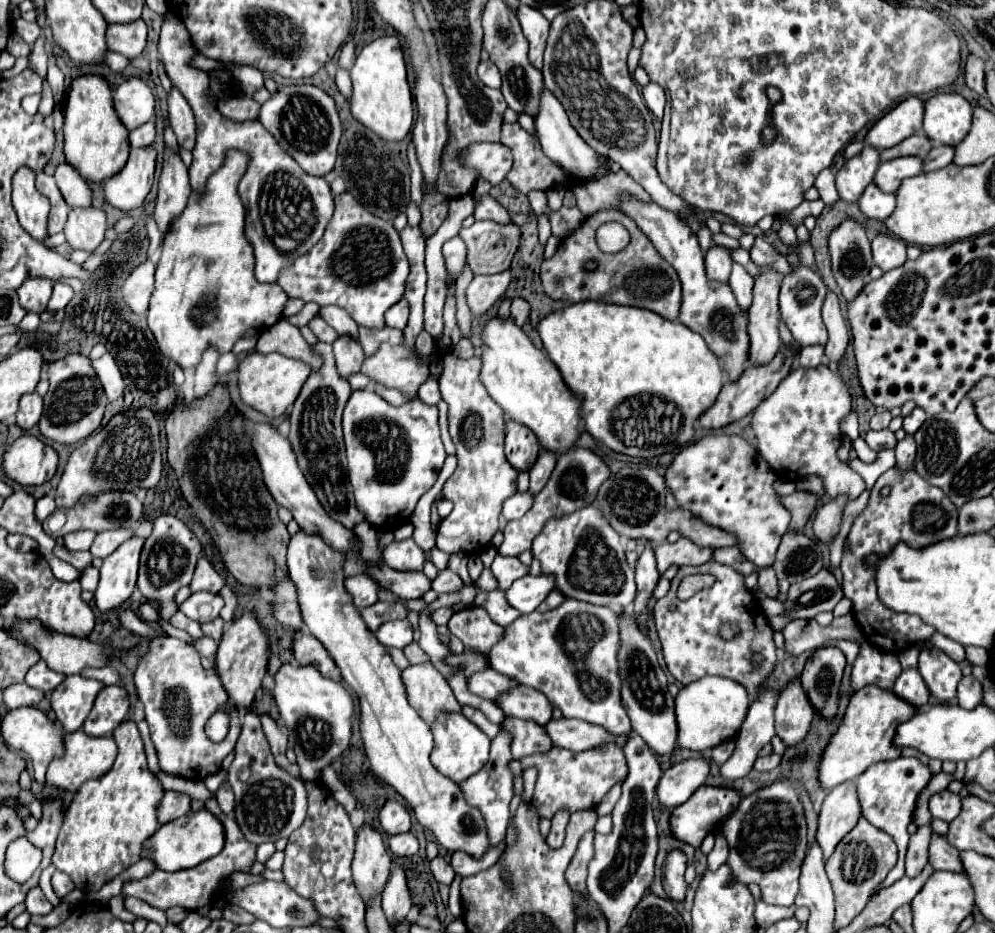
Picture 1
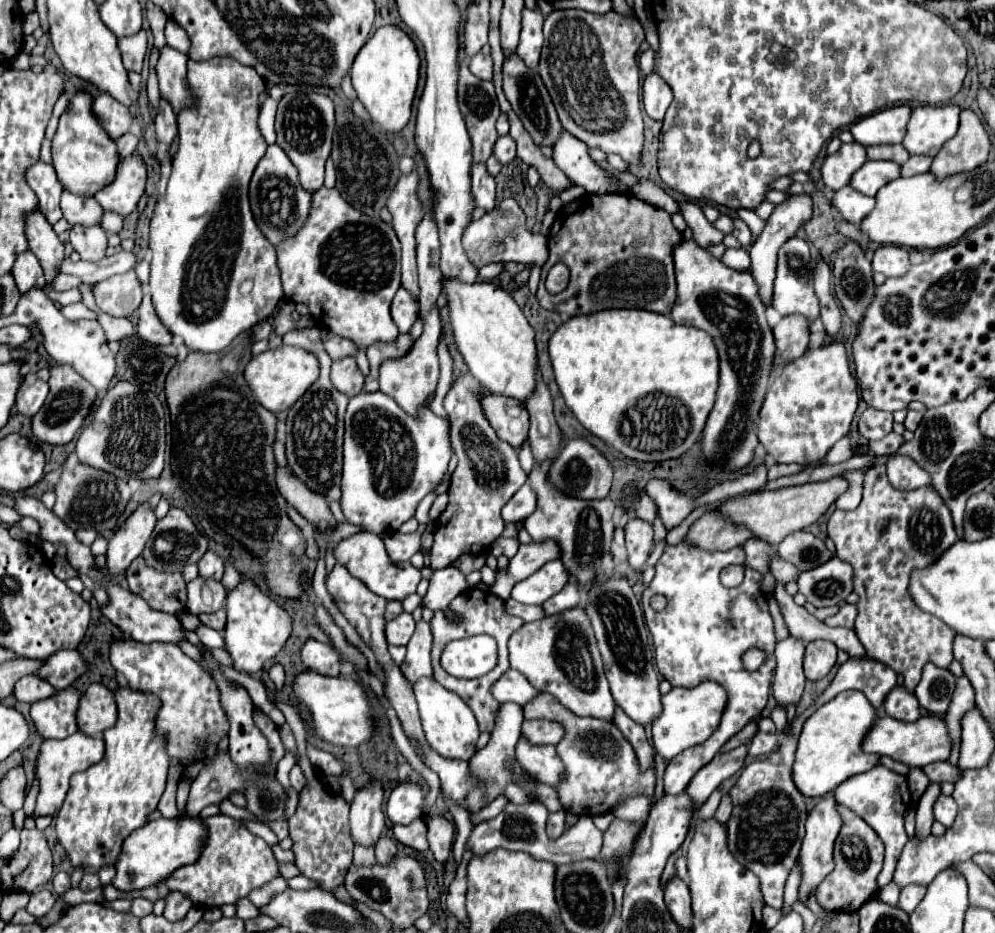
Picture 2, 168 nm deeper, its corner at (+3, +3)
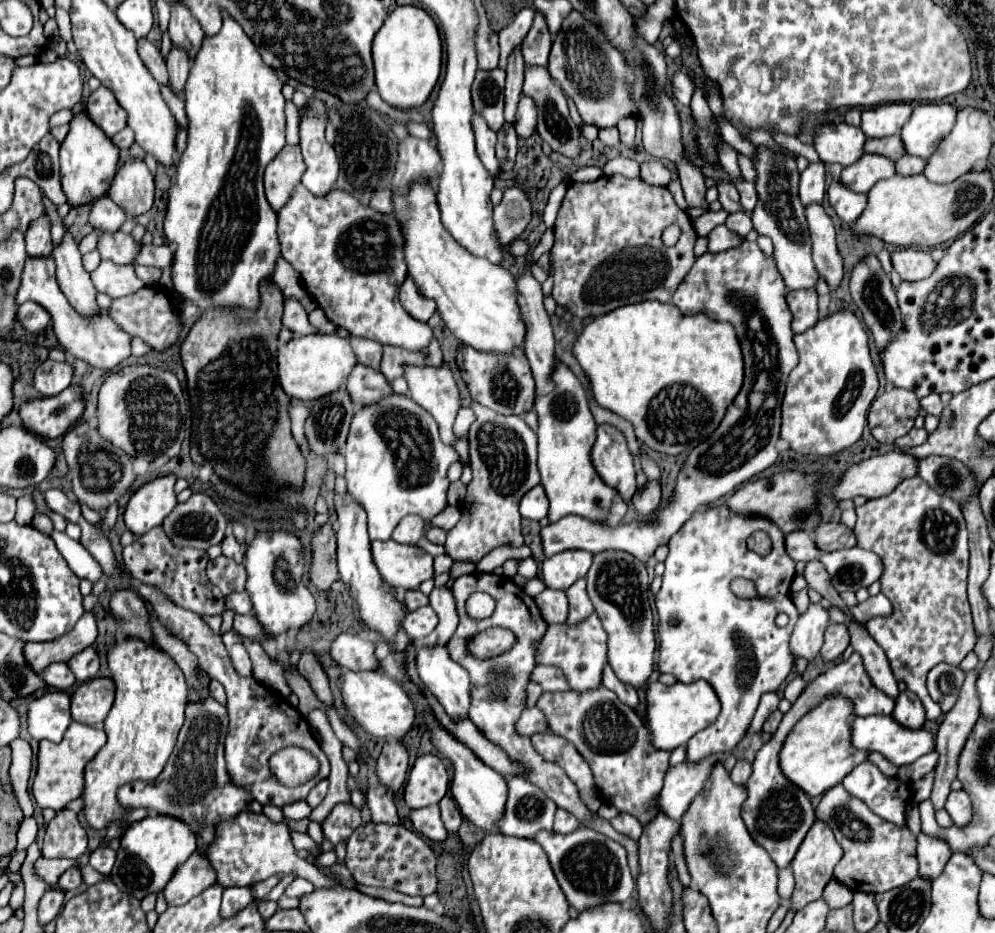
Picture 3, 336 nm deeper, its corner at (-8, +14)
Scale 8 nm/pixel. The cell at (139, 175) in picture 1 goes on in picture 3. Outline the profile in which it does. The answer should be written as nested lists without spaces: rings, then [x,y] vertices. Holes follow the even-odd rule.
[[[135,158],[125,162],[109,188],[111,200],[127,212],[127,216],[141,216],[151,210],[153,196],[155,196],[155,184],[153,174],[145,166],[143,160]]]

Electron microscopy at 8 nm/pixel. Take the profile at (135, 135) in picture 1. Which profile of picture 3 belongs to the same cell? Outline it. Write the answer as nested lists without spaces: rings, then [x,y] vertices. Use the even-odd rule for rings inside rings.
[[[125,128],[125,130],[121,130],[119,134],[115,134],[115,136],[111,138],[111,142],[117,144],[119,150],[125,150],[125,148],[129,148],[129,146],[133,144],[133,134],[129,132],[129,128]]]

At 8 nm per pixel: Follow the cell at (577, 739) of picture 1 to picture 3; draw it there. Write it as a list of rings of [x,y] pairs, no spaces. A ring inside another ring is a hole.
[[[525,708],[521,712],[521,718],[515,722],[515,730],[521,736],[533,736],[537,732],[547,732],[545,716],[539,712],[539,708]]]

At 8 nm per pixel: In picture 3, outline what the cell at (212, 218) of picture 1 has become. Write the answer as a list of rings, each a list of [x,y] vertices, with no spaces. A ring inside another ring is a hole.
[[[223,10],[223,26],[215,36],[205,36],[193,60],[187,84],[185,106],[189,116],[189,144],[177,164],[177,182],[169,190],[169,206],[165,216],[165,236],[175,244],[173,284],[175,290],[193,300],[201,310],[243,306],[257,310],[259,282],[275,270],[275,260],[281,254],[277,240],[277,214],[265,200],[263,172],[267,164],[285,146],[285,98],[283,82],[269,68],[251,38]]]

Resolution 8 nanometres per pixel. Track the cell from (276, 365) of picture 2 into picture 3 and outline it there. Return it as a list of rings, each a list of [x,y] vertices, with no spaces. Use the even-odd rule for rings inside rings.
[[[307,334],[293,338],[279,348],[279,382],[287,396],[299,400],[319,400],[345,386],[347,376],[355,368],[357,360],[351,344],[337,334]]]

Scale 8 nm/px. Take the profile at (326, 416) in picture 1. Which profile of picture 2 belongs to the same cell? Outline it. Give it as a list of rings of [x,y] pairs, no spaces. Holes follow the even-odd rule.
[[[316,327],[302,329],[302,331],[290,331],[282,337],[284,345],[296,345],[320,361],[320,377],[312,387],[304,393],[302,399],[298,399],[286,419],[286,459],[288,465],[294,469],[296,477],[308,485],[310,489],[318,489],[320,495],[324,495],[328,501],[340,501],[340,475],[342,475],[342,435],[344,435],[344,411],[348,405],[348,395],[336,391],[330,381],[330,365],[332,359],[322,347],[320,333]]]

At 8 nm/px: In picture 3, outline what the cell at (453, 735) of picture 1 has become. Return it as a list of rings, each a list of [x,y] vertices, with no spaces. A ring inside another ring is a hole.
[[[421,646],[417,654],[417,672],[453,720],[467,718],[469,674],[451,660],[447,646]]]

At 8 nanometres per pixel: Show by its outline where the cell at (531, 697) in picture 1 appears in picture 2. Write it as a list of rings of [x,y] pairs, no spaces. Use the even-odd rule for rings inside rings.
[[[540,693],[524,707],[524,719],[550,719],[560,721],[566,727],[564,739],[556,745],[558,757],[564,763],[564,779],[558,783],[558,799],[564,811],[574,815],[600,815],[608,813],[620,799],[626,799],[636,793],[652,795],[654,793],[654,767],[646,773],[640,773],[638,759],[634,749],[622,737],[614,723],[606,723],[600,719],[576,717],[568,709],[564,709],[552,695]]]

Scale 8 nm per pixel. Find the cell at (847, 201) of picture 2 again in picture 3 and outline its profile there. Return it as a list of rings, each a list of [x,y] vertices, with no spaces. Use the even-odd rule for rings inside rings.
[[[837,178],[833,180],[833,184],[827,190],[827,198],[829,198],[829,204],[833,206],[833,210],[837,212],[837,216],[849,224],[855,222],[861,216],[863,208],[867,206],[865,194],[855,194],[855,192],[847,190]]]

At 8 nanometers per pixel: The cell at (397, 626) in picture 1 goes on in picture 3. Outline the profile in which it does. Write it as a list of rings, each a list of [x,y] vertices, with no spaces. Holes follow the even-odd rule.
[[[423,606],[423,608],[415,610],[415,612],[409,612],[409,614],[405,616],[405,620],[403,620],[405,632],[407,632],[411,638],[415,638],[415,640],[427,638],[427,636],[435,630],[437,624],[439,624],[439,620],[437,620],[435,610],[433,610],[431,606]]]

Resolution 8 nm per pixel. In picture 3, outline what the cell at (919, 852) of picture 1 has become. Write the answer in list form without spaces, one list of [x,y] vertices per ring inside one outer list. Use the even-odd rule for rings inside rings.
[[[971,670],[963,682],[963,688],[961,688],[961,694],[959,694],[959,700],[955,704],[955,708],[951,712],[945,714],[941,726],[939,726],[939,732],[937,732],[937,738],[935,738],[935,750],[939,752],[939,762],[937,762],[937,768],[935,768],[935,786],[933,786],[933,792],[931,792],[931,802],[935,804],[935,808],[943,808],[947,796],[949,796],[949,786],[951,782],[955,780],[955,774],[957,774],[957,758],[963,750],[963,744],[971,732],[971,728],[975,726],[977,718],[979,718],[979,696],[977,696],[977,688],[975,688],[975,682],[977,682],[977,672]]]

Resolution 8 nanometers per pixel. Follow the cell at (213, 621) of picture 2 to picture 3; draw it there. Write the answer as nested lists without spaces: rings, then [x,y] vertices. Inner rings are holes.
[[[239,592],[239,594],[229,594],[225,596],[225,604],[227,610],[233,608],[237,614],[251,614],[251,600],[247,600],[247,592]]]

